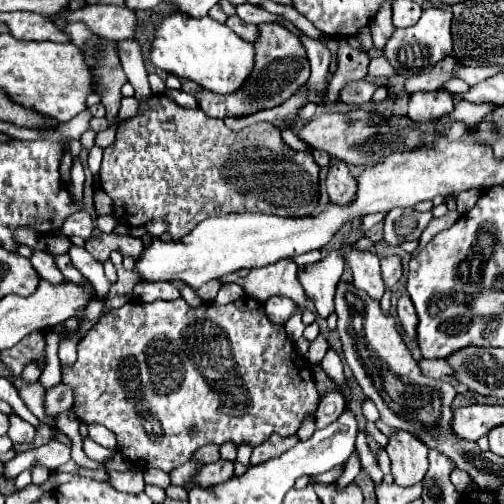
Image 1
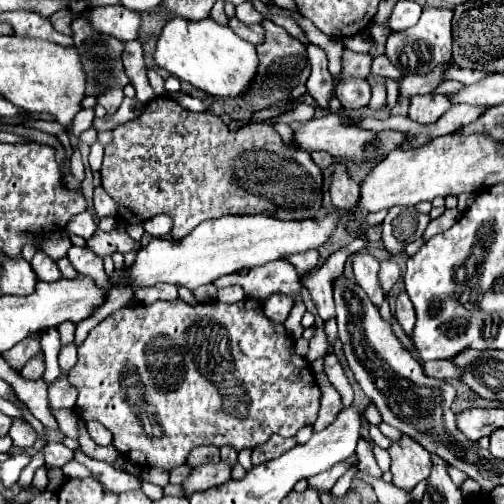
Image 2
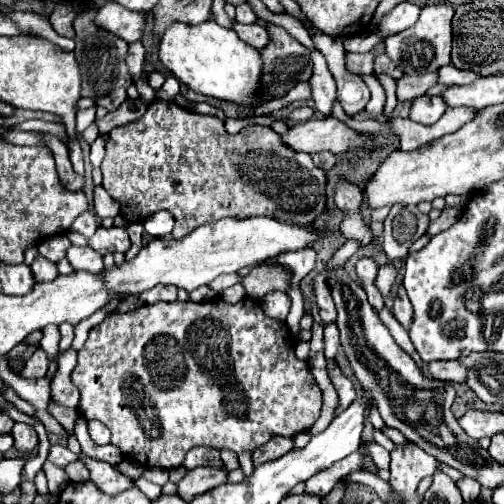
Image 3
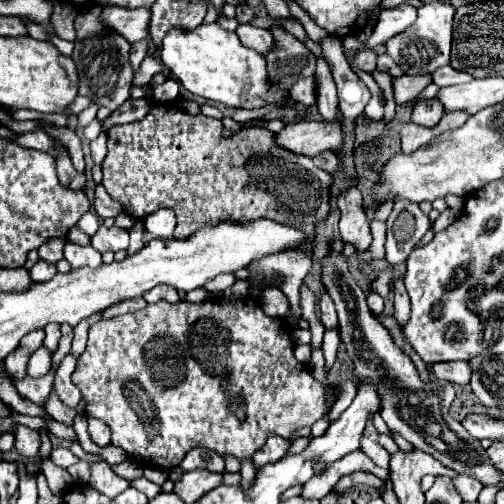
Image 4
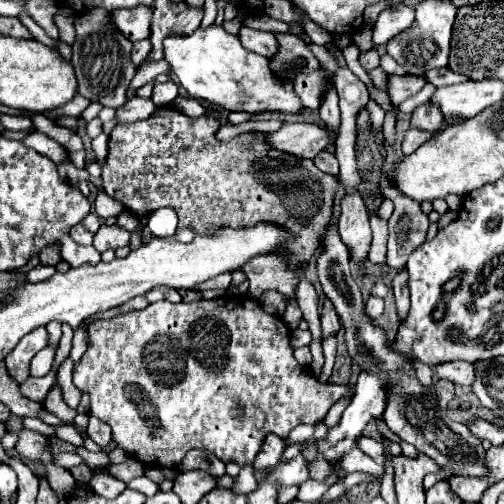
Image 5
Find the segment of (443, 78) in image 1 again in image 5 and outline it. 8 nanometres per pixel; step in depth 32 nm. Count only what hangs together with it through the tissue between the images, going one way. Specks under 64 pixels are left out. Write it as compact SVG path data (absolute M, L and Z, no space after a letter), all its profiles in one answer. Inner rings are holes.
M388 76L390 86L390 100L394 106L400 106L410 96L418 94L426 86L424 76Z

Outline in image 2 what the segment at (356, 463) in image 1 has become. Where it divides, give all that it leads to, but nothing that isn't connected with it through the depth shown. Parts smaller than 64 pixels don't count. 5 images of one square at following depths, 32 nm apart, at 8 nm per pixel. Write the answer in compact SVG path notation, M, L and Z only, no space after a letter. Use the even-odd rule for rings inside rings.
M356 464L356 466L350 466L348 472L337 480L332 488L332 494L334 494L334 496L343 496L348 491L356 474L358 474L358 464Z

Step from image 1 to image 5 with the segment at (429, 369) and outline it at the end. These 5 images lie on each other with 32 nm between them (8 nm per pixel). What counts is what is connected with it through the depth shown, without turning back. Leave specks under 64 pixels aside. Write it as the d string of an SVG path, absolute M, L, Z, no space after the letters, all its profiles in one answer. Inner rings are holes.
M448 362L448 364L438 364L434 366L434 372L438 378L450 380L454 384L472 384L472 364L470 362Z

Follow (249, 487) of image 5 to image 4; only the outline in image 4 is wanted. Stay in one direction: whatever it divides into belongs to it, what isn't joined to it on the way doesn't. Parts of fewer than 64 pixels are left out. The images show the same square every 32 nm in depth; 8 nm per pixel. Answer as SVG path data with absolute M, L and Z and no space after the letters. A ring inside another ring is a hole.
M242 458L240 474L242 474L242 482L240 482L240 486L248 488L248 486L252 484L252 478L254 478L254 464L250 462L250 458Z

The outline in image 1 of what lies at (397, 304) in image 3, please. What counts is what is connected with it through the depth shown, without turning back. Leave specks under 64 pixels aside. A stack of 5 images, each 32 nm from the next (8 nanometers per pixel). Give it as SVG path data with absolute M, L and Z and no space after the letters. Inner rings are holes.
M402 296L398 300L398 320L410 340L416 340L416 326L418 326L418 316L414 310L414 304L408 296Z

